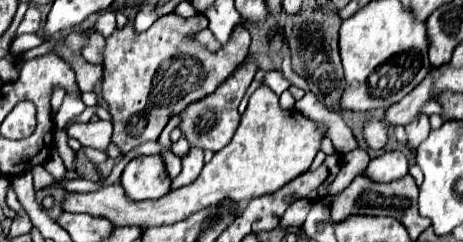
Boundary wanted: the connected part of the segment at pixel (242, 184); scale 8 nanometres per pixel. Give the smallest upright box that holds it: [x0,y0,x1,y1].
[65,84,323,226]

